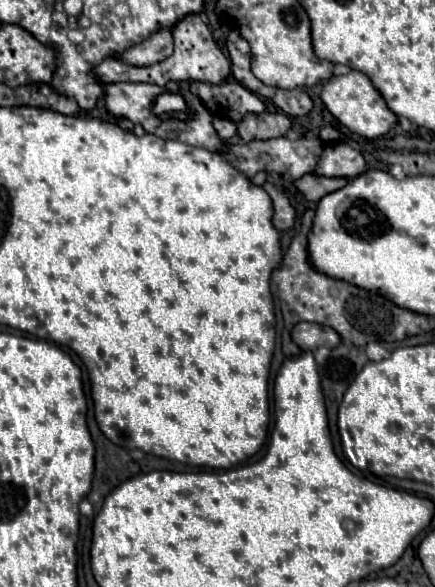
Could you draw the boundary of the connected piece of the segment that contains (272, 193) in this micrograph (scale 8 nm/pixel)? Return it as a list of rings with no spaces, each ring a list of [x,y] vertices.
[[[270,182],[262,184],[262,188],[268,192],[268,196],[272,198],[272,206],[274,206],[274,216],[272,216],[272,224],[278,228],[278,230],[290,230],[292,224],[294,224],[294,208],[290,206],[288,198],[276,190]]]

